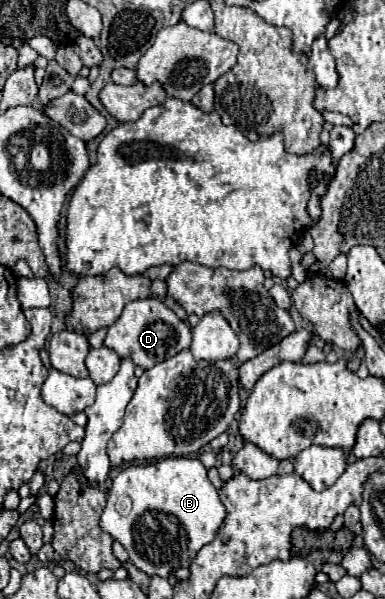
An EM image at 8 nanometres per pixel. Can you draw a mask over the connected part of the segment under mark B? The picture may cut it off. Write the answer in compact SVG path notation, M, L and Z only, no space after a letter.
M162 458L150 464L132 464L114 478L108 490L108 502L102 512L100 526L126 548L136 568L148 576L168 578L176 568L190 566L200 548L216 538L224 518L226 508L222 506L218 492L208 480L206 468L198 458Z

